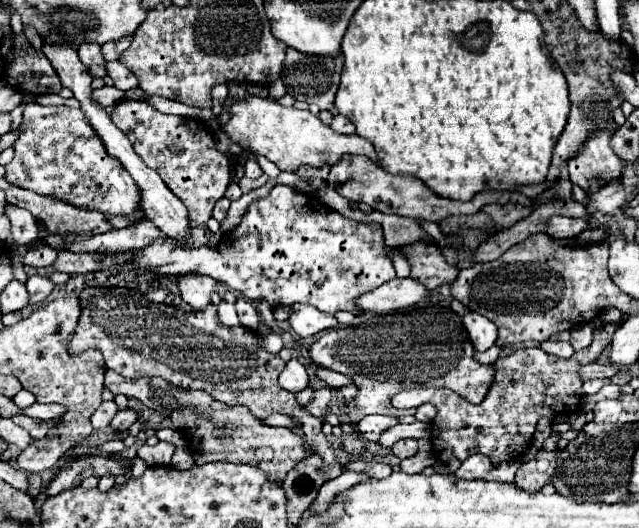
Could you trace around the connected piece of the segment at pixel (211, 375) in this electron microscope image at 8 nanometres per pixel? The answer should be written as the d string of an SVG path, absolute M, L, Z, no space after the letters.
M86 287L78 295L80 299L80 319L74 331L74 337L70 337L70 355L78 355L86 349L98 349L102 351L106 359L106 367L114 369L122 377L162 377L170 381L176 387L182 389L200 389L212 395L216 401L222 401L226 405L246 405L258 419L264 419L272 413L286 413L294 415L302 427L304 437L310 449L324 459L326 465L340 465L336 457L336 449L330 445L326 435L322 433L322 421L314 415L300 409L300 405L294 399L294 393L284 391L278 385L278 375L284 369L284 361L278 355L266 353L260 347L260 335L246 329L246 327L224 327L218 325L216 319L216 307L210 305L204 311L204 321L192 321L192 325L186 321L186 315L180 313L176 307L170 307L166 303L152 303L146 299L144 293L138 289L128 287Z

